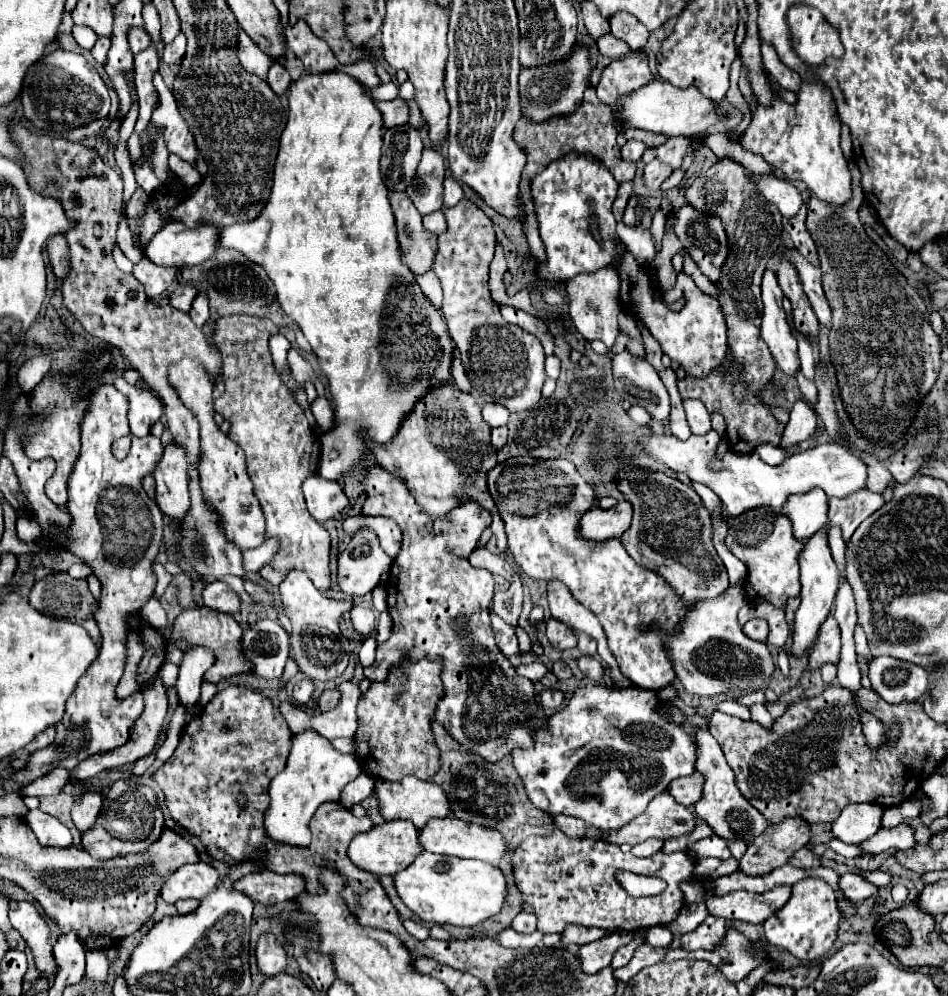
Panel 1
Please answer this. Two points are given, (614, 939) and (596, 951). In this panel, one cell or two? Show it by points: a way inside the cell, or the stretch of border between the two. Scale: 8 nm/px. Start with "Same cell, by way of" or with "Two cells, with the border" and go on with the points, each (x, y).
Same cell, by way of (605, 948)

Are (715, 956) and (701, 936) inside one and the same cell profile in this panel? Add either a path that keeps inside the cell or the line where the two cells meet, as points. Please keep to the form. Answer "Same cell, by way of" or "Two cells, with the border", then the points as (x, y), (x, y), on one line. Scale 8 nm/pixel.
Two cells, with the border (667, 948), (673, 948), (674, 950), (675, 948), (684, 948), (690, 951), (716, 948), (721, 943), (723, 936), (725, 936), (728, 923)

